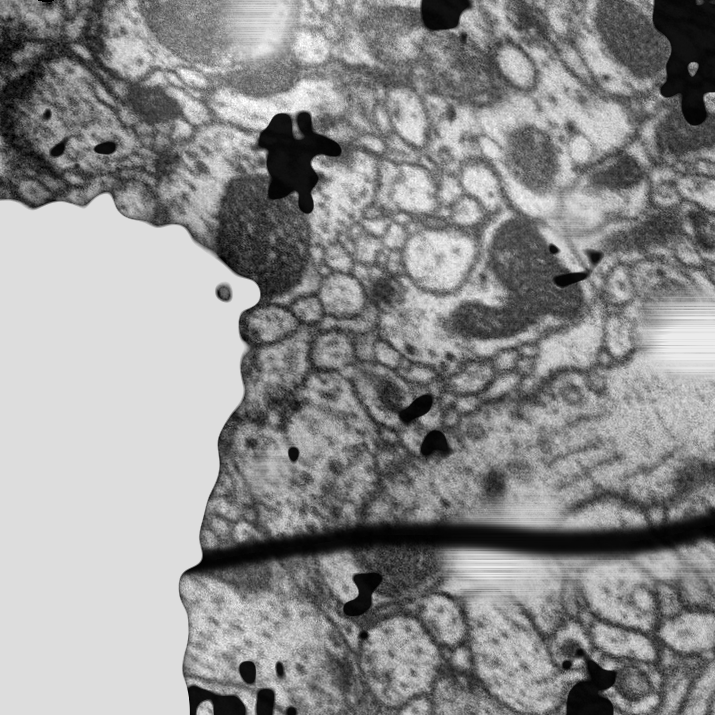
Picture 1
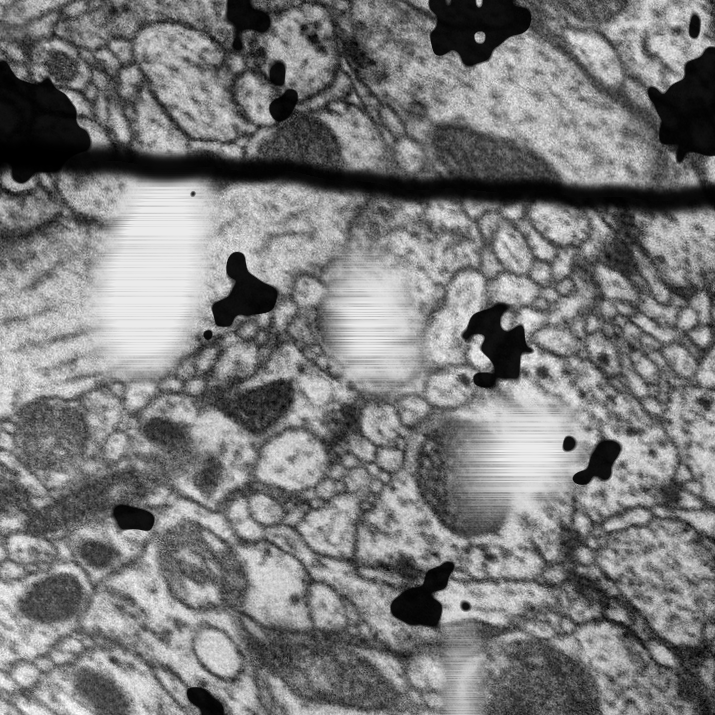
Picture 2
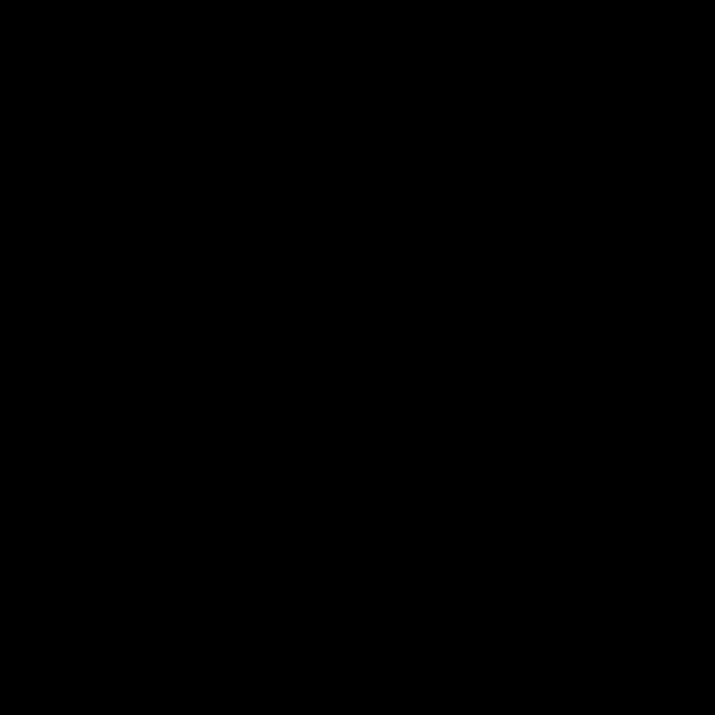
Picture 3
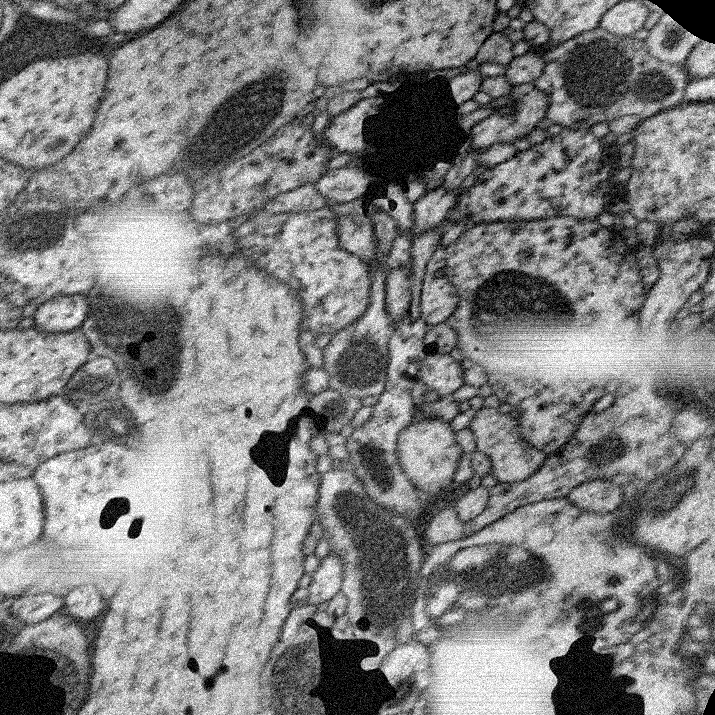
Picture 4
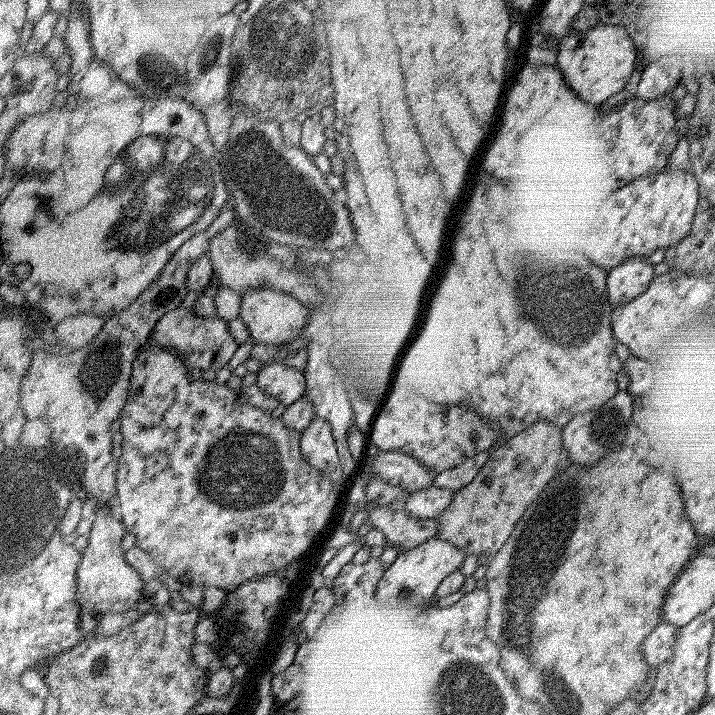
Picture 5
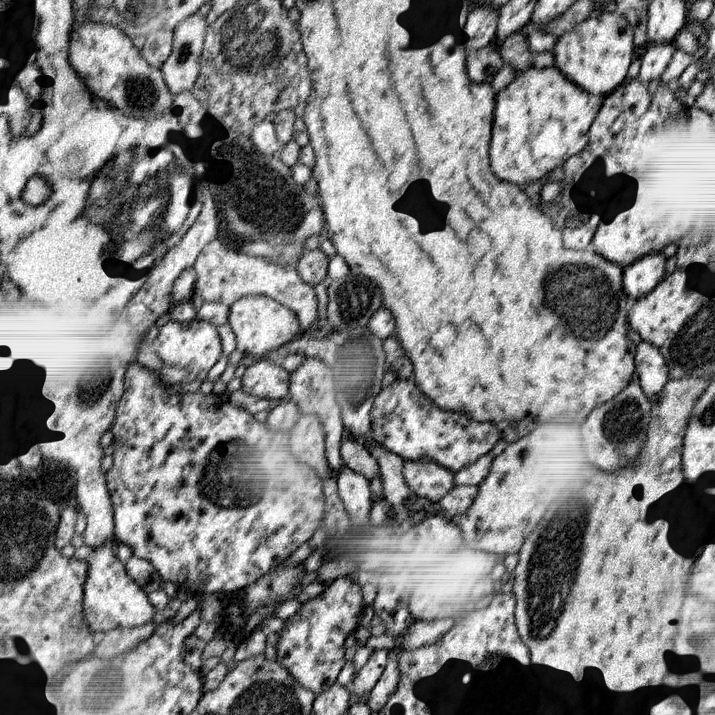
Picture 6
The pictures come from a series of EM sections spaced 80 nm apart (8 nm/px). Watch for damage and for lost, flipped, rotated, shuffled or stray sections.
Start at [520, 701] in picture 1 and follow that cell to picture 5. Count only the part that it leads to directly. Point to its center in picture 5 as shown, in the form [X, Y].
[656, 213]

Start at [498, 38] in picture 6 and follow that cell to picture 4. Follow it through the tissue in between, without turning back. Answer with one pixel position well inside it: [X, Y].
[31, 608]

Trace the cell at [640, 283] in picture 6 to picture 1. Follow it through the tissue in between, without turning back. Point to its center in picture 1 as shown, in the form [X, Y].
[444, 619]

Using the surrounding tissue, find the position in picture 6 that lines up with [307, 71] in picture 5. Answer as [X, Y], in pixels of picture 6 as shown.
[279, 71]

